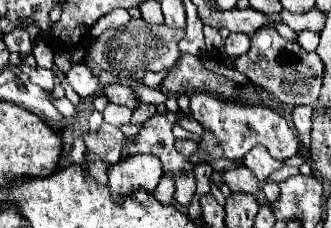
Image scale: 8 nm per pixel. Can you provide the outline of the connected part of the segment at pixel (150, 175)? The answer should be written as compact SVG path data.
M136 154L126 156L118 164L108 166L108 180L110 180L110 192L116 202L124 198L130 192L136 192L138 188L144 188L152 192L162 178L160 160L152 154Z

